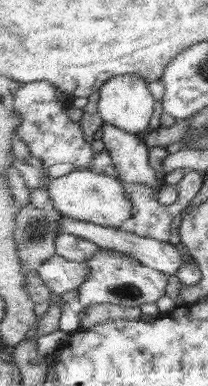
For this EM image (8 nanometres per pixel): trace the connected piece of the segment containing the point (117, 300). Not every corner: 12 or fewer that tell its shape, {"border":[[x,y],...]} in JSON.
{"border":[[101,249],[78,289],[83,307],[139,308],[167,294],[169,275]]}

